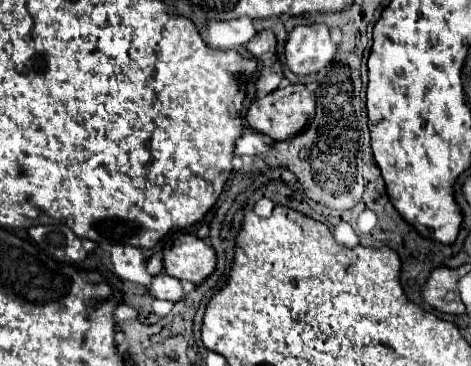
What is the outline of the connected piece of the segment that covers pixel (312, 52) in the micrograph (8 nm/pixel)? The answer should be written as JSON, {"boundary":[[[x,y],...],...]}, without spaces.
{"boundary":[[[325,24],[297,26],[289,34],[285,46],[287,66],[293,74],[313,74],[325,68],[337,52],[337,44],[331,40]]]}

